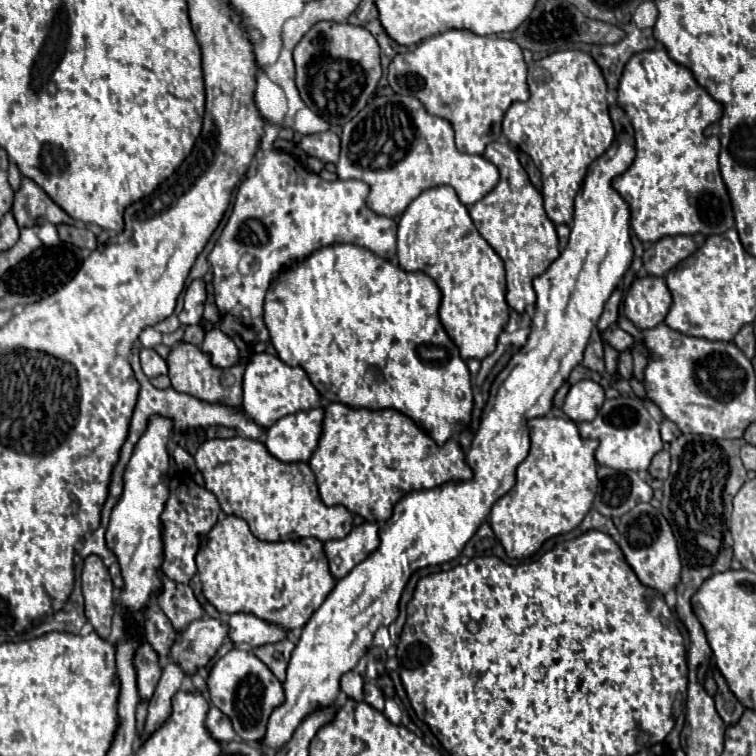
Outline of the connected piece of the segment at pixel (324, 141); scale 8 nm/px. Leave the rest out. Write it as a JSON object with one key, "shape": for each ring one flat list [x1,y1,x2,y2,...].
{"shape":[[332,131,306,135,300,141,300,149,306,155,312,155,324,163,336,163,338,155,340,155,340,137]]}

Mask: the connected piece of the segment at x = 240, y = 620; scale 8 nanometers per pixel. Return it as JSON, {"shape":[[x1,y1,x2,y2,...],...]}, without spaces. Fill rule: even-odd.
{"shape":[[234,613,228,619,228,637,236,645,254,649,266,643,276,643,284,639,286,633,278,625,266,623,252,613]]}

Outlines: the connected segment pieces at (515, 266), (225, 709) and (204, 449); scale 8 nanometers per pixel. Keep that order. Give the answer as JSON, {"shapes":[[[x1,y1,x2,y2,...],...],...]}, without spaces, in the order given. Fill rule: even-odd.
{"shapes":[[[494,141,486,147,484,157,492,161,500,171,498,185,478,203,470,207,470,217,480,231,480,235,490,243,490,247,498,253,506,267,506,301,508,305,524,313,526,307,536,305,536,293,532,289,532,279,540,277,560,255,558,251,558,235,554,223,548,219,542,203,542,195,534,189,528,179,528,173,520,165,516,151,504,143]],[[238,647,226,653,212,667,210,677,208,677,208,691,210,691,210,701,224,715,228,715,234,733,242,741,250,741,250,743,260,743,264,739,268,715,272,715,272,711,280,707,280,703,284,703,282,683,252,651,238,649]],[[232,437,232,439,212,439,200,445,198,453,194,455,196,467,200,469,206,489,212,491,226,515,234,515,244,519,250,525,250,531,260,541,296,541,300,537,314,537,320,541,342,539,352,529,352,513,342,507,326,507,320,501,316,479,308,463,282,463,268,453,264,443,246,439,246,437]]]}

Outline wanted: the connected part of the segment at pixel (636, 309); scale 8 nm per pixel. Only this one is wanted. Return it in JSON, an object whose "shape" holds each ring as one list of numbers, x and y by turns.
{"shape":[[662,277,636,279,624,299,624,315,638,329,654,329,664,321,672,295]]}

